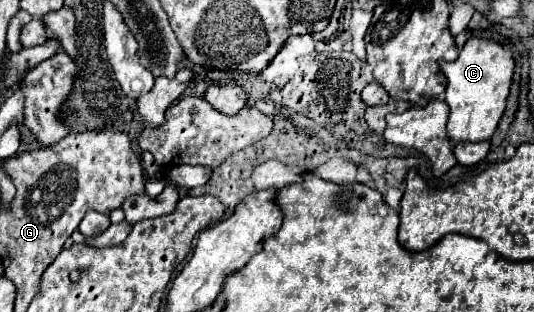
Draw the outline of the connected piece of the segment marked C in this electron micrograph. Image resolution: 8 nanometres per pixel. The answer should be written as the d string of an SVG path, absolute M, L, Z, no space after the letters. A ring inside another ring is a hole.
M470 37L456 61L452 63L440 61L440 71L446 75L448 81L444 101L450 107L450 117L448 117L450 141L452 143L488 141L496 131L496 125L506 107L506 97L514 73L512 53L490 39Z

